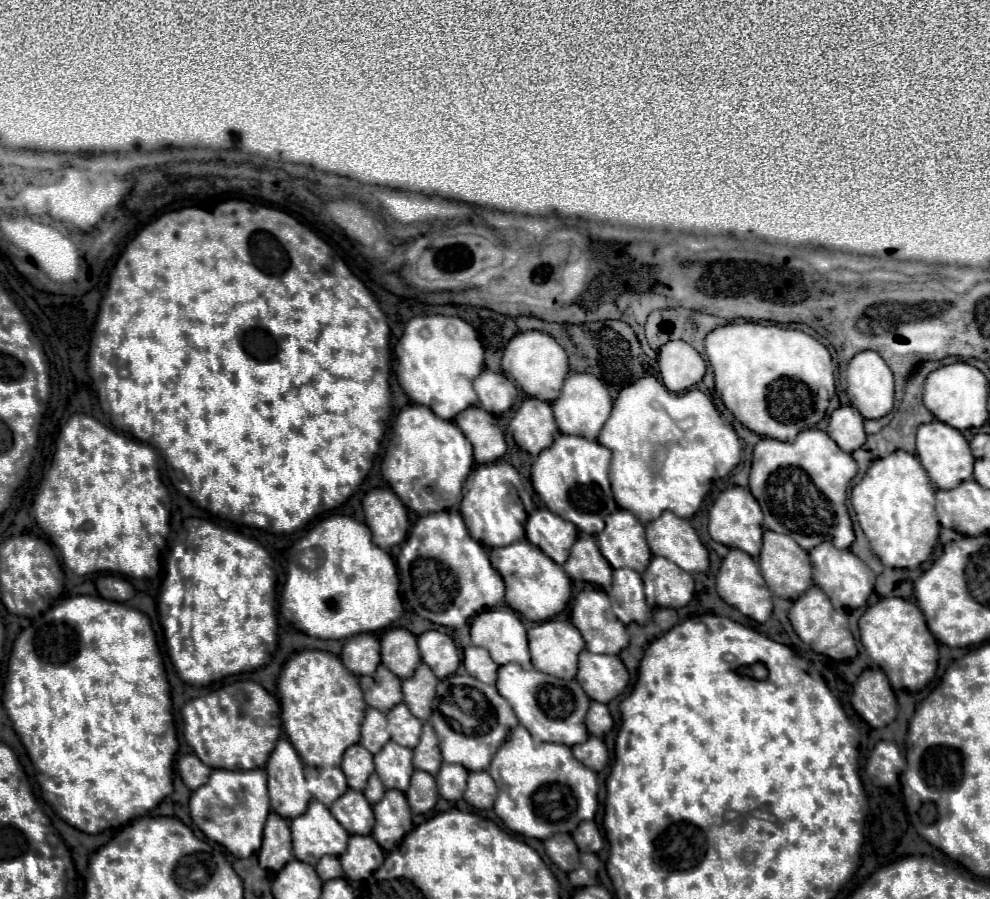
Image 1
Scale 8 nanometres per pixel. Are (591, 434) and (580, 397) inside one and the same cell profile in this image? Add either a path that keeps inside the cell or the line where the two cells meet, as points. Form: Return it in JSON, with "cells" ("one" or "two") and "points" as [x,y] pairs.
{"cells":"one","points":[[590,416]]}

